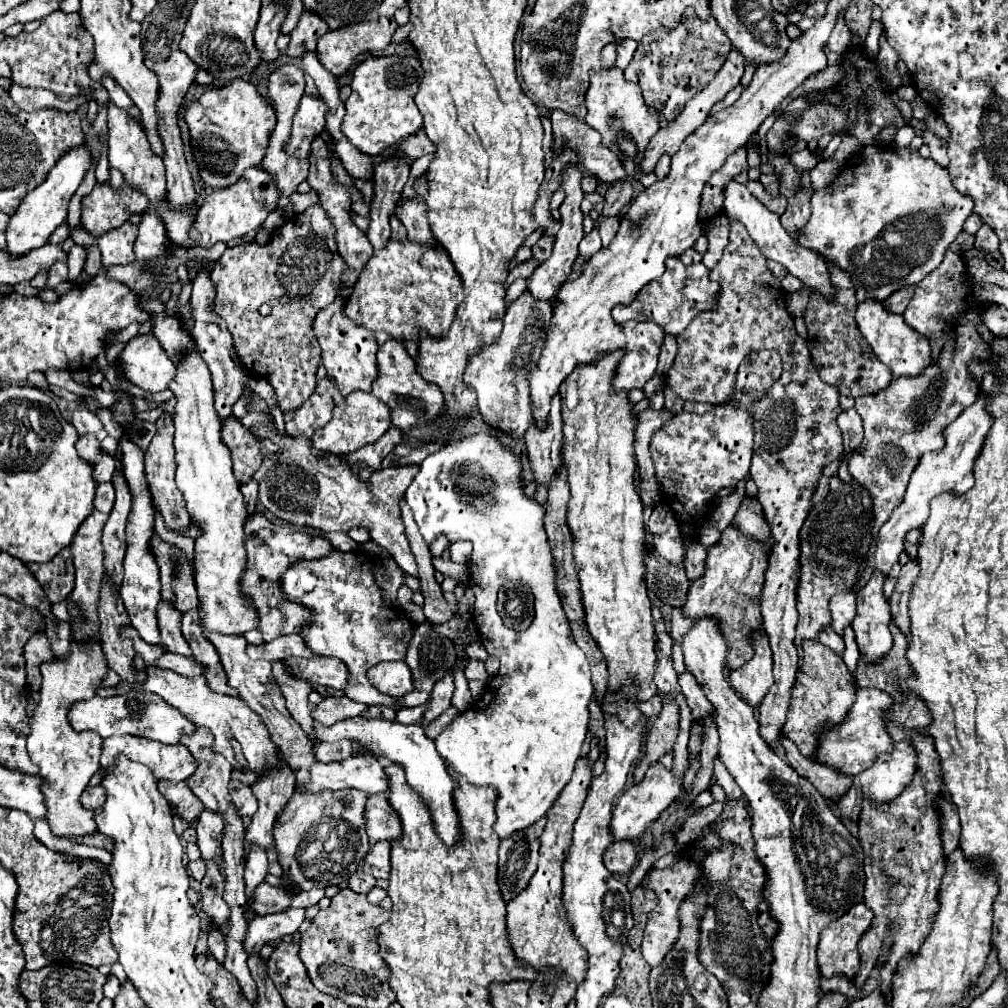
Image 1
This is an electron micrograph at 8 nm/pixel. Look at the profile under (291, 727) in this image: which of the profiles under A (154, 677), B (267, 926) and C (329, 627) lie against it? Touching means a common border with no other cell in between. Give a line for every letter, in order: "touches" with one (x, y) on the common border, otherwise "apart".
A: touches (265, 728)
B: apart
C: apart

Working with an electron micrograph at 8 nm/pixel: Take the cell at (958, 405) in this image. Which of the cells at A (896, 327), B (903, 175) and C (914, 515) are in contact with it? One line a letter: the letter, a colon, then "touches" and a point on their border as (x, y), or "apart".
A: touches (928, 343)
B: touches (934, 268)
C: touches (917, 464)

